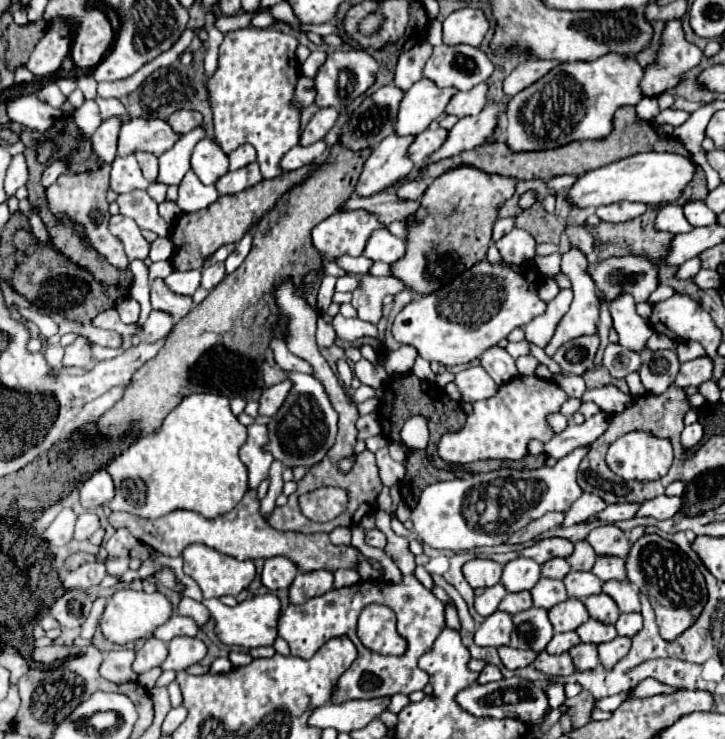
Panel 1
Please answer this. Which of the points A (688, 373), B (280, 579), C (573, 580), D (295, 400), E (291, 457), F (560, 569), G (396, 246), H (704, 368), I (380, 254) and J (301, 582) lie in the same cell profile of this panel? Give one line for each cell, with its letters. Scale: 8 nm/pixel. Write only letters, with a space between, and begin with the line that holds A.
A H
B
C
D E
F
G I
J

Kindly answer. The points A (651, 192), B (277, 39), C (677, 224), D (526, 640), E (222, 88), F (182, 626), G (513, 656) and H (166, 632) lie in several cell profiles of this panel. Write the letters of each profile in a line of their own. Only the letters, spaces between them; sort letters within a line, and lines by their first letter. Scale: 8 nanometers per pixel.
A
B E
C
D
F H
G

